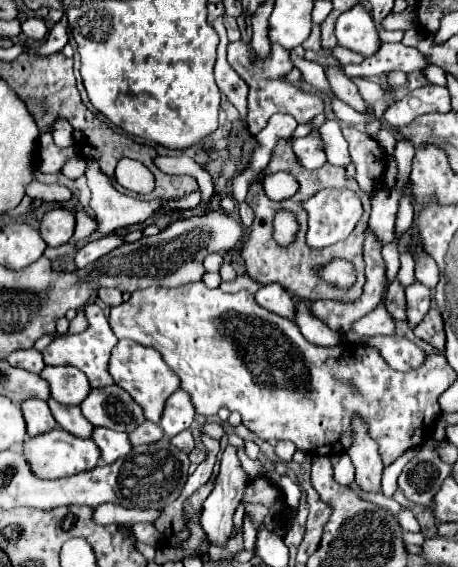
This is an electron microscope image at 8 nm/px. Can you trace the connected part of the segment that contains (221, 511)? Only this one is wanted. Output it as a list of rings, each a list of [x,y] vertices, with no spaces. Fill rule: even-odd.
[[[227,445],[221,456],[215,488],[203,504],[201,526],[207,532],[211,544],[225,544],[225,540],[231,536],[233,512],[239,506],[245,482],[249,482],[249,476],[243,472],[235,452],[237,448]]]

